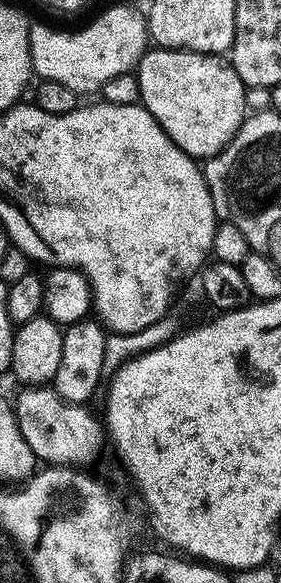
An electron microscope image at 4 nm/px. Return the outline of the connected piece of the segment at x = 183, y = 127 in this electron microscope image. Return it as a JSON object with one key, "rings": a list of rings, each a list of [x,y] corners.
{"rings":[[[155,46],[144,52],[137,65],[140,96],[138,99],[143,107],[186,156],[199,162],[203,162],[206,156],[217,155],[227,143],[230,145],[249,112],[248,89],[230,63],[223,61],[222,64],[219,60],[222,59],[218,55],[206,52],[185,52]]]}

